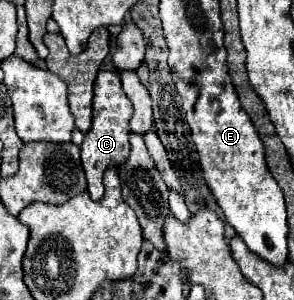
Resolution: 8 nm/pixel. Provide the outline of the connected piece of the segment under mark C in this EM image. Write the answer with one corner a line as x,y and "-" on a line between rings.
100,71
94,83
94,119
90,131
84,135
82,143
82,167
88,179
88,193
94,201
100,201
104,195
104,185
102,185
102,173
108,167
118,165
124,161
130,153
130,143
128,143
128,121
132,117
132,103
128,97
124,97
124,89
120,85
120,77
116,71

